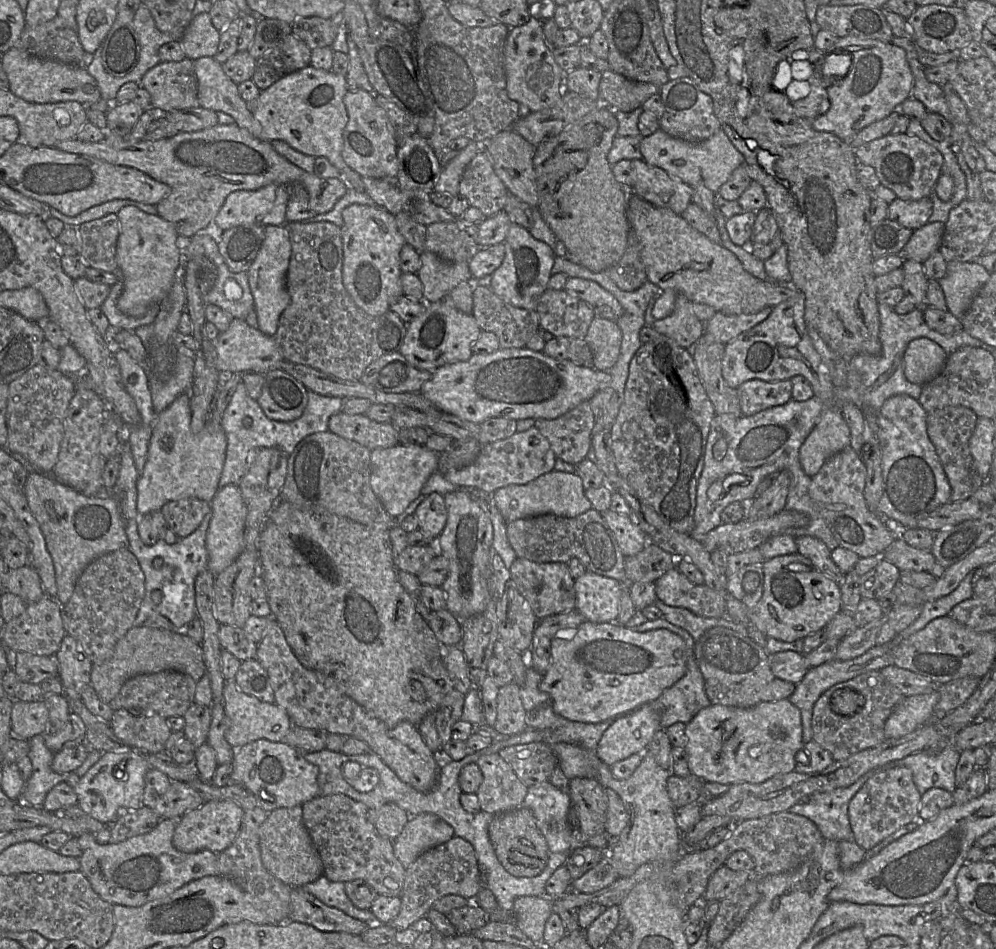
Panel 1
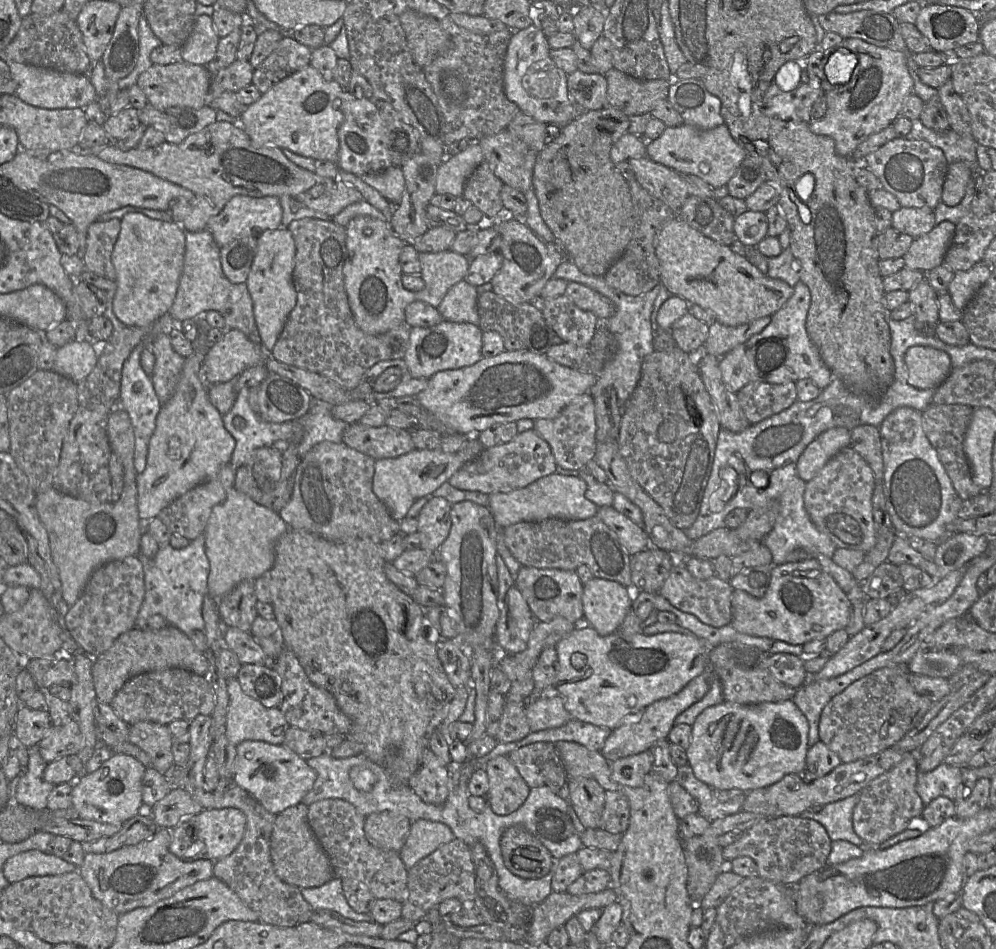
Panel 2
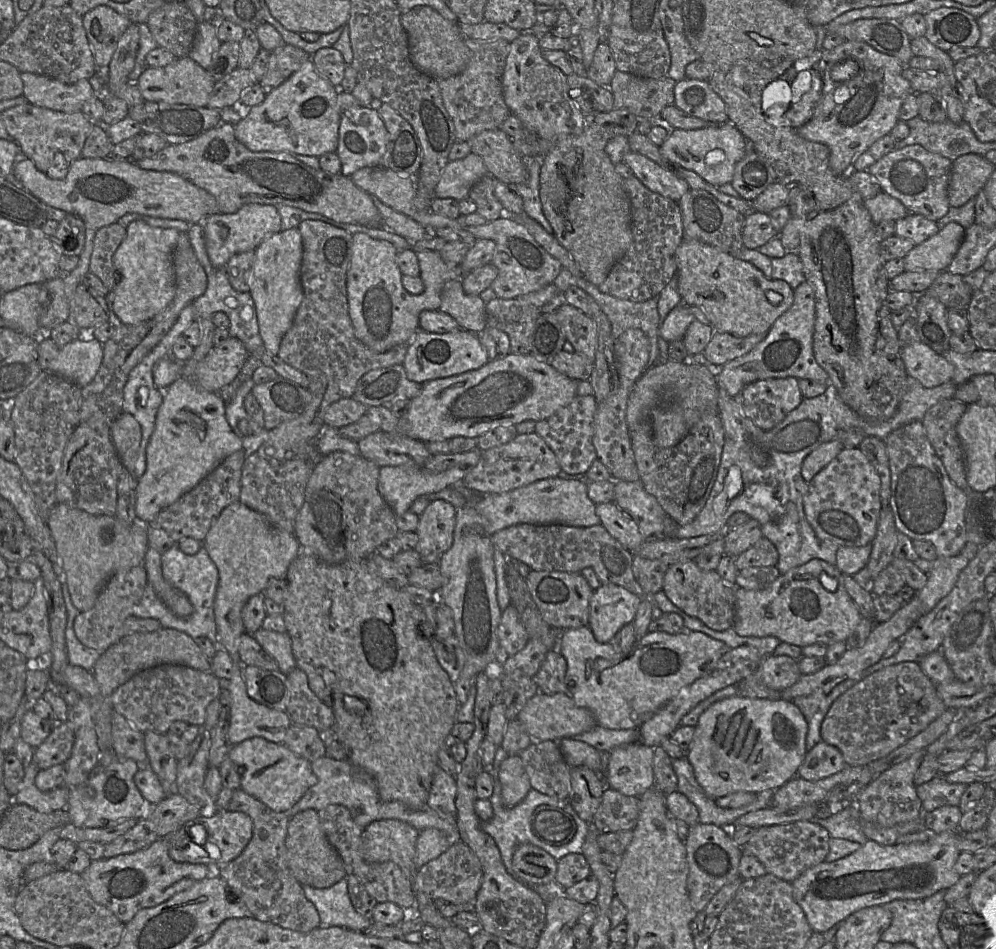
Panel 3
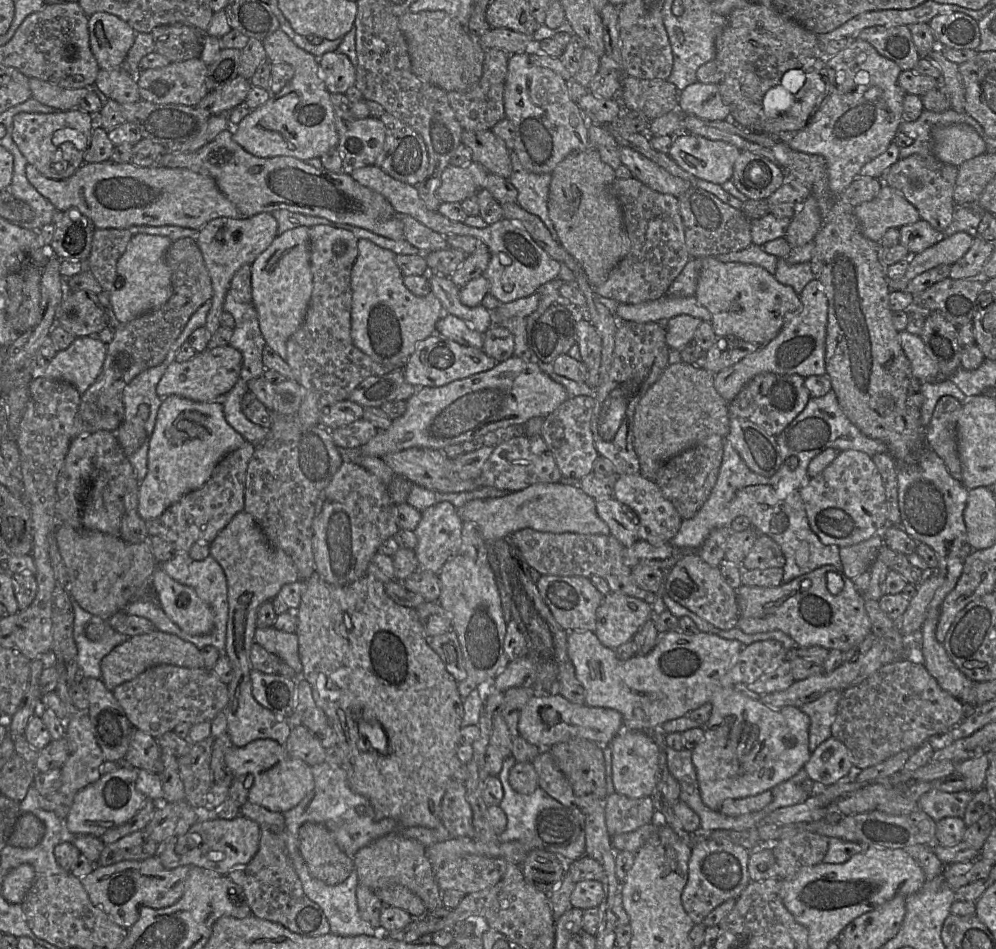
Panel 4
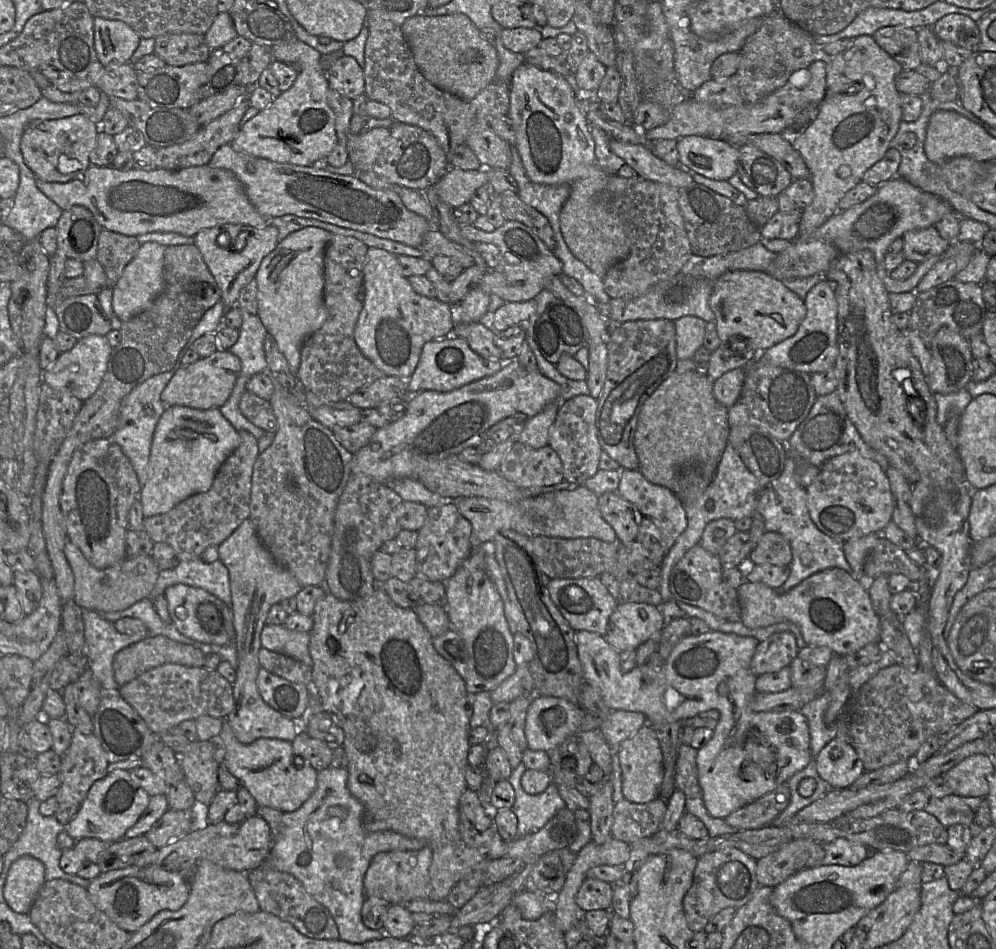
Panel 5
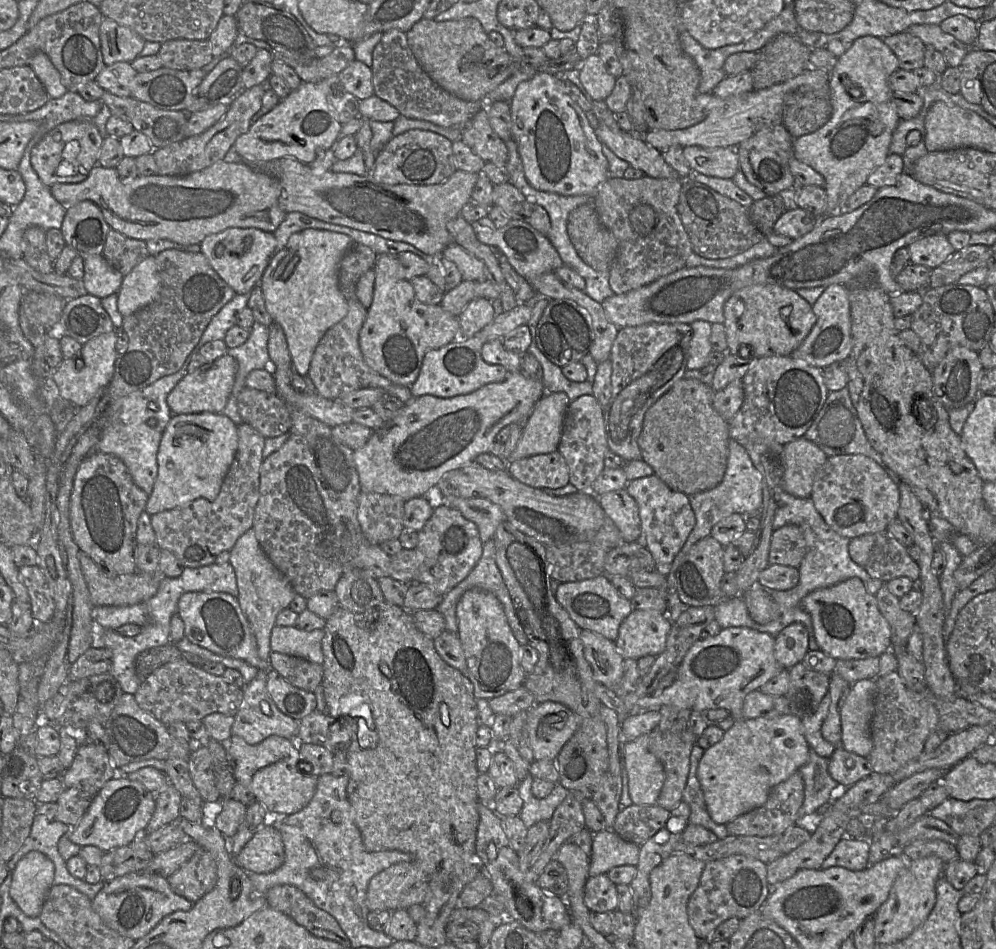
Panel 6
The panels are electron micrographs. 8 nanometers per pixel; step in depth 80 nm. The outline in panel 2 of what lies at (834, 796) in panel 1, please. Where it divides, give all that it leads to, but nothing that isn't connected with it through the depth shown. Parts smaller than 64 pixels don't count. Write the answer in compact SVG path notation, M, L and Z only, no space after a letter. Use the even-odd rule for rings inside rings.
M859 793L836 802L825 804L820 811L804 811L801 817L812 819L823 825L831 841L846 840L857 846L865 842L856 834L853 828L852 815L859 800Z

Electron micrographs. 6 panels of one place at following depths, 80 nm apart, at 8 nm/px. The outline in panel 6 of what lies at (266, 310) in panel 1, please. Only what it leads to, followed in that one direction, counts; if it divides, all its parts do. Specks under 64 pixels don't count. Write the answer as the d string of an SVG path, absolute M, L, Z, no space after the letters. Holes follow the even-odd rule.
M305 229L289 237L286 245L270 258L263 272L259 286L266 310L273 323L282 327L294 372L301 376L308 374L315 348L327 330L347 315L348 305L338 286L338 272L341 259L354 244L354 240L343 233Z

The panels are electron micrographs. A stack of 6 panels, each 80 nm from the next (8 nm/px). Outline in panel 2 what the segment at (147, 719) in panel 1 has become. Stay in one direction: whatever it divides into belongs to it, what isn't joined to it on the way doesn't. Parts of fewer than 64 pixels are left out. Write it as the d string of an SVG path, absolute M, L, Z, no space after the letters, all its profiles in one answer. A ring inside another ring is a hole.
M137 722L130 725L128 741L147 753L152 768L164 775L175 765L172 755L172 735L167 725Z

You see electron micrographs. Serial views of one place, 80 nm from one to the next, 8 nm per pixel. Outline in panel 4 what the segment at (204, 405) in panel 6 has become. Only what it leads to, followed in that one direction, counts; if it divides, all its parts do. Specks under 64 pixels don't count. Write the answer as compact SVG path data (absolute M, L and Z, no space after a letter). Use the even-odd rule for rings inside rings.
M231 345L206 349L196 353L186 362L171 362L159 383L156 392L162 399L176 395L192 401L211 403L222 399L234 387L242 367L242 354Z

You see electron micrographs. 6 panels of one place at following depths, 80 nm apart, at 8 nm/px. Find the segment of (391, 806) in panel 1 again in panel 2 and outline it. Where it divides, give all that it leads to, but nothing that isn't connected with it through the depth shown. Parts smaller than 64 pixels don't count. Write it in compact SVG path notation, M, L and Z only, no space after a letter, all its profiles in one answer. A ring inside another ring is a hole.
M383 811L365 817L364 832L374 846L399 852L409 834L412 821L406 816Z

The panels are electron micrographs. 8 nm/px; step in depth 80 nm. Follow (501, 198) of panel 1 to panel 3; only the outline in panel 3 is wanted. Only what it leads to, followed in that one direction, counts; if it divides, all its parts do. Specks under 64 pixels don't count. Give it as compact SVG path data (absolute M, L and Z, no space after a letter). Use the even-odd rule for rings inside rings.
M487 174L471 188L468 197L477 206L477 213L487 221L493 221L500 217L512 217L504 212L502 204L494 194L495 178Z

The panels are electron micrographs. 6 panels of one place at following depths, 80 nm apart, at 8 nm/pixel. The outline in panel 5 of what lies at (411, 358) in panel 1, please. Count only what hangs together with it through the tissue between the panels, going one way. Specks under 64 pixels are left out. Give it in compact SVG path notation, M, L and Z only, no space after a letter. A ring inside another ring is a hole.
M449 336L424 344L419 362L406 385L411 393L423 390L449 392L466 384L491 376L503 367L504 361L487 360L474 352L465 339Z

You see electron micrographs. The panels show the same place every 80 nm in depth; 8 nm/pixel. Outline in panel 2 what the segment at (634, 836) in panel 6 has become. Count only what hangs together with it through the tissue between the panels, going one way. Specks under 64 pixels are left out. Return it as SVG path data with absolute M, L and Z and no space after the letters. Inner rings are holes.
M606 791L606 801L598 829L623 834L630 823L630 805L625 795L618 791Z

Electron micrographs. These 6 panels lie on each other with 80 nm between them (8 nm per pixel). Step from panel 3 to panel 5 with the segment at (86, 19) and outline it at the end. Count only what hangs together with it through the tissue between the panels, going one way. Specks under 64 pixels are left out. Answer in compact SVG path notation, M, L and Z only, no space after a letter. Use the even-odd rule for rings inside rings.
M94 17L94 47L104 67L129 63L140 39L123 21Z

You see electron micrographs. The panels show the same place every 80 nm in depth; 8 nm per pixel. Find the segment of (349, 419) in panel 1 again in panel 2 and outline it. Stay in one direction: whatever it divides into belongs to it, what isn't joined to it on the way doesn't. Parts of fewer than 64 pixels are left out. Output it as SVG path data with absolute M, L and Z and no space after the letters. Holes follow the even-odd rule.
M359 422L346 427L343 442L375 460L397 458L416 449L409 430L387 425L369 427Z

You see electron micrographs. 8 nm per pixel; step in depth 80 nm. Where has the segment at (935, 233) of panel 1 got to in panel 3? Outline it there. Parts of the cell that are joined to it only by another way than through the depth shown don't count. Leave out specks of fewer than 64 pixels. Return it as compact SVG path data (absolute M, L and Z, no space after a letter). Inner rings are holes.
M950 222L937 234L915 245L903 258L904 269L916 271L944 271L947 269L965 236L965 229L956 222Z

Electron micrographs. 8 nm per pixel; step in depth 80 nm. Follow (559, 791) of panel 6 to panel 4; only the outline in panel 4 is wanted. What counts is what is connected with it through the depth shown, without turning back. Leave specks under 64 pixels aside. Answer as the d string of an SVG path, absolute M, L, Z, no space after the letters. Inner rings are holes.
M512 756L505 757L502 769L497 776L504 792L498 806L507 816L507 826L498 836L498 839L502 842L516 840L520 842L534 841L536 835L533 829L538 813L548 808L561 809L565 807L540 787L528 795L514 791L509 783L508 775L516 762Z

